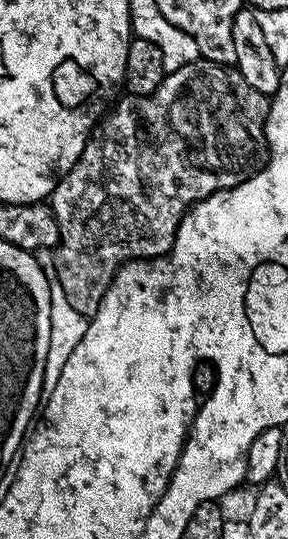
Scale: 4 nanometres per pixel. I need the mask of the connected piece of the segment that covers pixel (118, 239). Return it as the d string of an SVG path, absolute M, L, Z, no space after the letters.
M200 58L191 65L183 65L183 69L168 72L159 89L155 89L155 93L129 95L124 98L118 98L112 110L93 128L79 161L75 161L72 169L56 180L51 196L51 206L61 234L61 241L55 248L55 277L63 293L67 293L67 301L71 301L71 305L75 305L75 309L79 309L79 313L87 317L92 317L97 312L103 301L103 293L107 293L115 273L123 264L135 259L157 259L160 255L165 255L173 248L183 217L199 200L214 195L216 191L230 191L235 185L250 179L256 171L261 171L269 161L265 122L269 112L270 96L259 93L259 89L251 89L251 85L247 85L247 81L243 81L243 77L235 69L220 63L212 63L210 59Z

